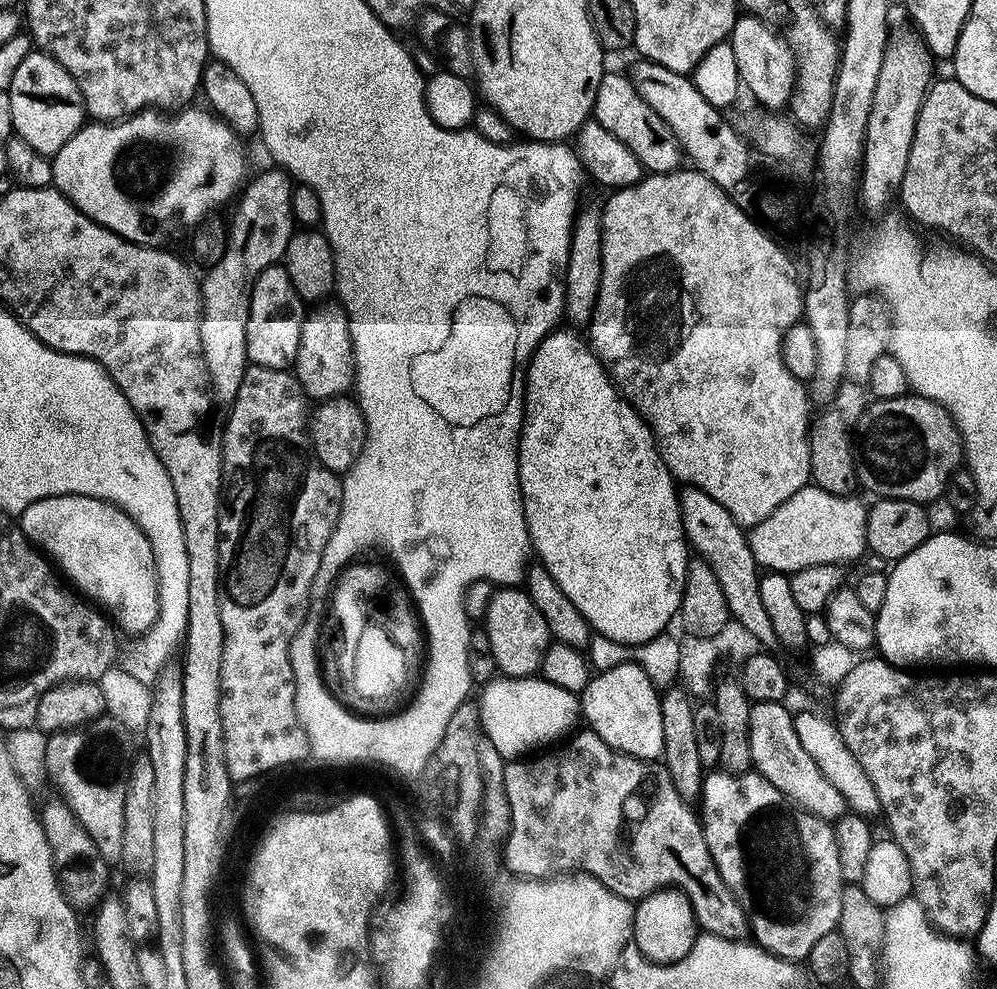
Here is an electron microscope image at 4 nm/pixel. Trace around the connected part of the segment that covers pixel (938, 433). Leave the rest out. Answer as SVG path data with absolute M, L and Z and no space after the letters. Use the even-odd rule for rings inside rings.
M915 394L889 400L873 399L855 424L854 449L856 479L861 489L873 492L876 498L909 500L925 506L931 505L931 500L939 501L943 497L950 474L954 474L964 460L964 444L950 413L938 402Z

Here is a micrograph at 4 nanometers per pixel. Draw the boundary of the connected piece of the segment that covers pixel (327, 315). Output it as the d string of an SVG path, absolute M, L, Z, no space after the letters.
M324 302L305 315L302 322L302 334L300 335L300 345L294 365L294 375L296 381L304 387L304 395L309 401L319 402L321 400L333 400L336 396L342 396L353 391L356 383L356 348L352 345L350 338L350 326L348 316L344 313L343 307L339 303Z

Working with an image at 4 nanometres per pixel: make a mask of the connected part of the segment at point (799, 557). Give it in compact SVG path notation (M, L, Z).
M805 486L790 494L790 498L770 514L770 518L747 529L750 554L754 554L761 569L785 574L798 572L804 567L823 564L847 566L851 560L859 561L868 546L868 508L858 497L856 494L835 496L818 487Z

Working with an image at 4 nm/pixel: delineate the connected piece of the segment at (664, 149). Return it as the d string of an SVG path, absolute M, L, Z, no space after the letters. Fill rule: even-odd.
M612 70L605 71L602 82L598 82L592 116L605 130L610 130L610 134L614 134L614 138L618 138L618 142L622 142L622 146L634 154L634 158L638 158L645 173L675 172L681 167L680 144L674 138L670 126L666 126L666 122L662 122L662 118L658 118L650 106L646 106L627 75L619 76Z

